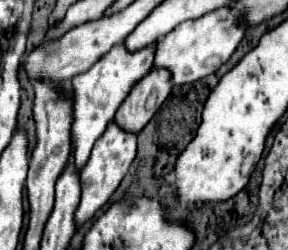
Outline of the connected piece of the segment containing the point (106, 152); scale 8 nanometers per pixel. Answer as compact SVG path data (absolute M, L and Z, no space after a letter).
M111 121L109 129L105 129L105 133L97 139L97 145L91 151L89 161L87 161L85 169L81 171L81 189L83 189L83 193L81 193L81 203L77 207L77 213L75 213L77 225L85 223L87 219L93 219L97 209L103 207L109 201L111 193L117 189L121 179L129 171L129 165L131 165L133 159L135 159L135 135L125 133L119 125L115 125L115 121Z

